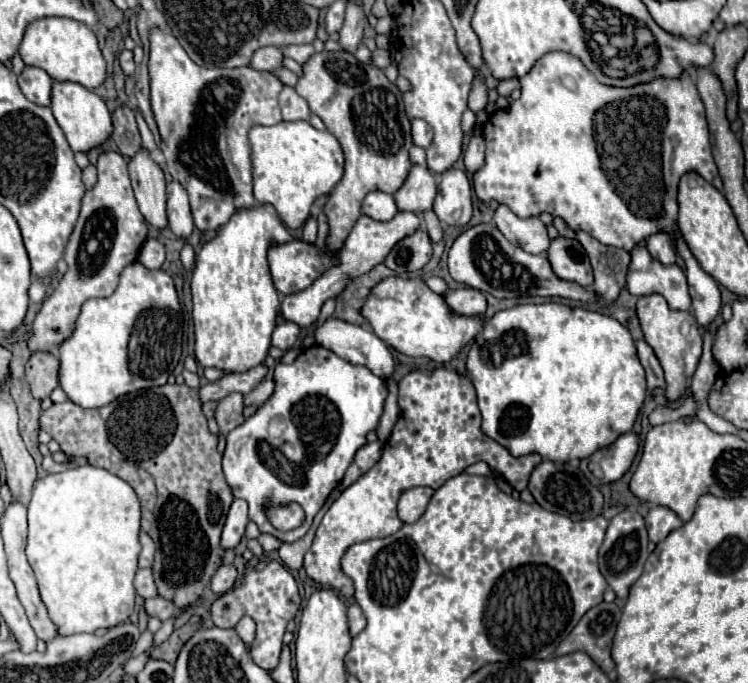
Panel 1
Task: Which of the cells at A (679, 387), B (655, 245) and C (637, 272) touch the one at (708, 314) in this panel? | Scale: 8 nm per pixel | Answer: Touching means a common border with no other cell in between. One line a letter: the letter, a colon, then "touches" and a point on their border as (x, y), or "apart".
A: touches (695, 319)
B: touches (673, 244)
C: touches (688, 289)

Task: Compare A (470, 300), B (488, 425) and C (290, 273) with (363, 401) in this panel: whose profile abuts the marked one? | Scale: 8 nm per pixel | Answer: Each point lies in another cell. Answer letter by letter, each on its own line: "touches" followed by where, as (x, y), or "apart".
A: apart
B: apart
C: apart

